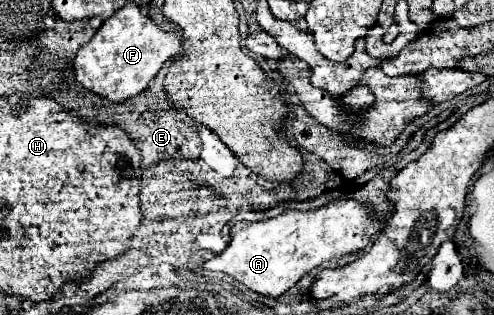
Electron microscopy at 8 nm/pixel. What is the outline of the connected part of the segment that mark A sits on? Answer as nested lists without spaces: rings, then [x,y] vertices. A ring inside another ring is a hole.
[[[354,199],[334,201],[334,203],[330,203],[322,209],[306,211],[306,213],[284,211],[280,217],[274,217],[274,219],[256,221],[256,223],[244,223],[242,221],[242,223],[232,225],[228,247],[220,255],[216,255],[214,259],[206,261],[202,267],[208,269],[208,271],[220,271],[220,273],[230,275],[232,279],[236,279],[238,283],[242,283],[244,287],[248,287],[250,291],[254,291],[258,295],[278,299],[288,289],[292,289],[306,273],[320,267],[324,261],[340,259],[344,255],[352,255],[352,253],[364,249],[370,243],[372,235],[380,229],[382,229],[382,223],[372,219],[372,211],[368,211],[368,207],[364,203],[358,203]]]

